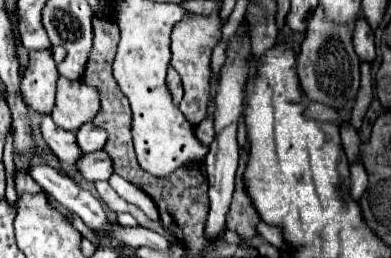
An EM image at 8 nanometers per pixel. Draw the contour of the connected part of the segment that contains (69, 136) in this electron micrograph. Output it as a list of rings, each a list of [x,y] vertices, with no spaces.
[[[45,116],[45,118],[41,120],[41,132],[43,132],[45,142],[47,142],[49,148],[53,150],[53,154],[59,158],[59,162],[61,162],[65,173],[79,183],[79,173],[75,164],[81,160],[83,152],[81,152],[81,148],[79,148],[79,144],[77,144],[75,132],[61,130],[61,128],[51,120],[51,116]]]

